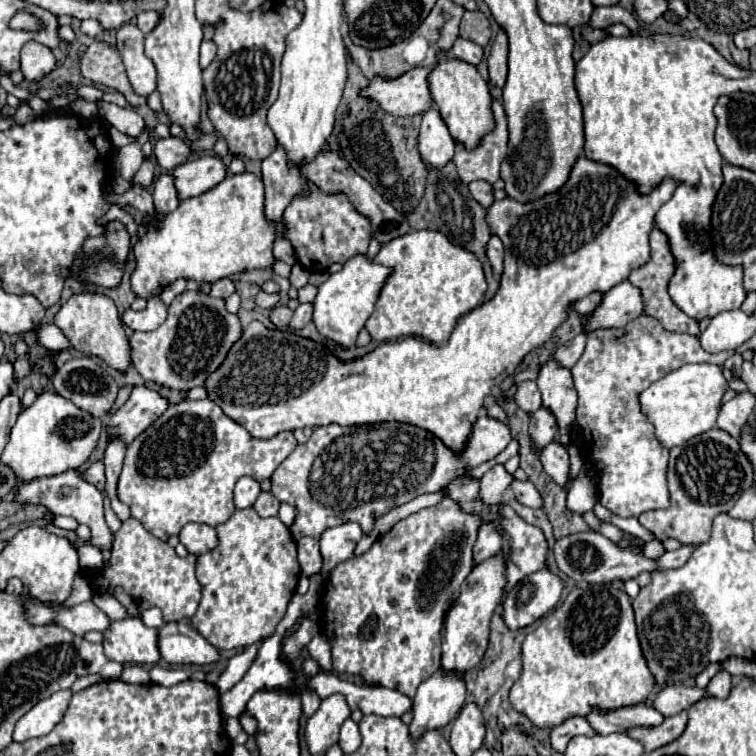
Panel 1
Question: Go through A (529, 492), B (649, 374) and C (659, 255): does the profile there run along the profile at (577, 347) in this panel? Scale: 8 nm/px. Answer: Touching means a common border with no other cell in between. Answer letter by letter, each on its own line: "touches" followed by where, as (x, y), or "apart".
A: apart
B: touches (582, 351)
C: apart

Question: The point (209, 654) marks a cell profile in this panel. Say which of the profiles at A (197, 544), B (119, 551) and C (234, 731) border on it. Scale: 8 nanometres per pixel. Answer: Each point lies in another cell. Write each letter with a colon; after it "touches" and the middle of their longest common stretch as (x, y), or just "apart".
A: apart
B: touches (175, 621)
C: apart

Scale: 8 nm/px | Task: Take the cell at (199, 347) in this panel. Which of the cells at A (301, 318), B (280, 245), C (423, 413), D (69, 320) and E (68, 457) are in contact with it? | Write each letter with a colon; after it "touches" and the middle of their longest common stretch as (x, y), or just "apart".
A: apart
B: apart
C: touches (224, 357)
D: touches (129, 349)
E: apart

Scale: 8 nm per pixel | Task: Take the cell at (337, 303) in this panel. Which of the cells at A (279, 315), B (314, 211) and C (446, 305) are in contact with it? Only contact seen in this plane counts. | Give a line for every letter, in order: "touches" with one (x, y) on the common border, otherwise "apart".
A: apart
B: touches (351, 256)
C: touches (382, 286)

